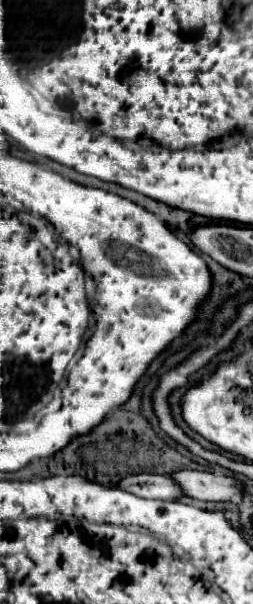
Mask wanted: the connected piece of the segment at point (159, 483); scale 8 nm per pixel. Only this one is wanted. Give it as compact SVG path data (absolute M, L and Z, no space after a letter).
M132 475L126 477L120 487L124 491L136 493L144 499L160 499L160 501L180 501L184 495L184 491L180 489L180 485L166 477L166 475Z

